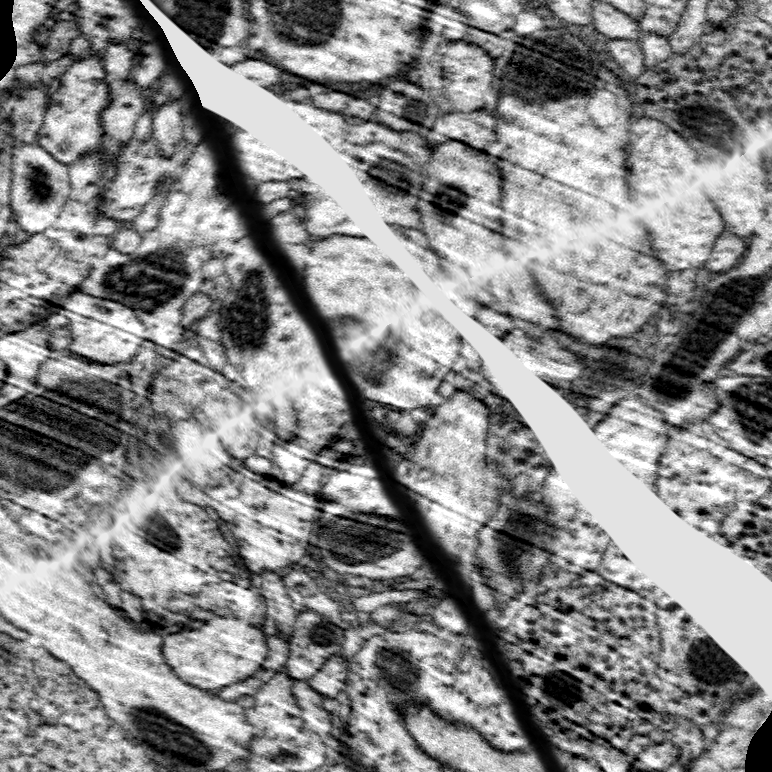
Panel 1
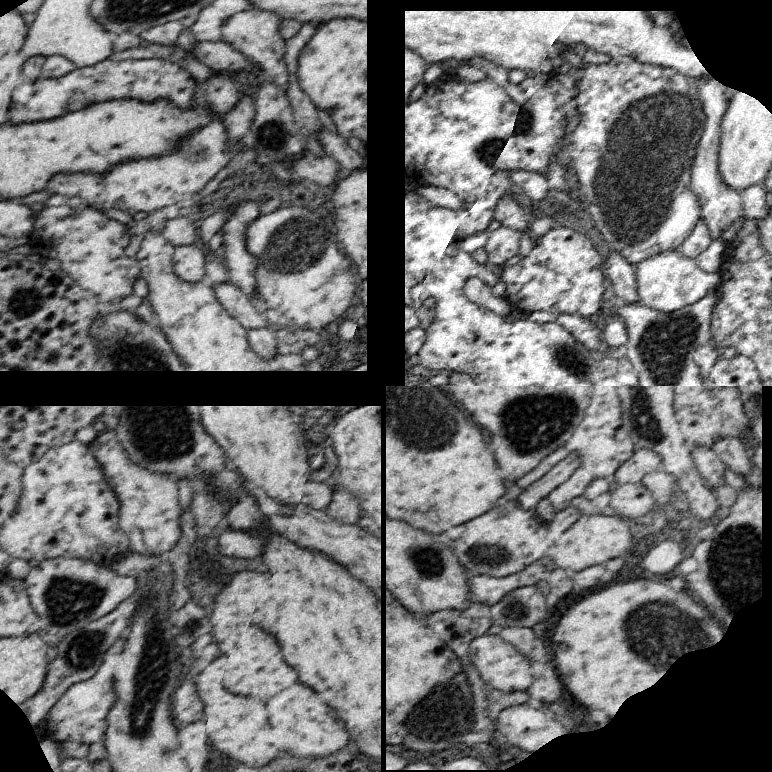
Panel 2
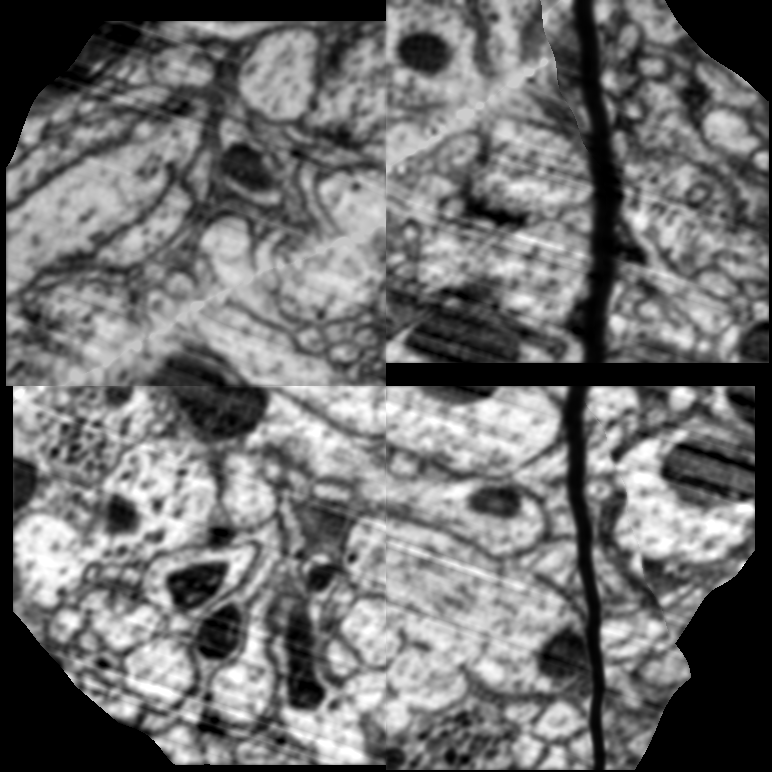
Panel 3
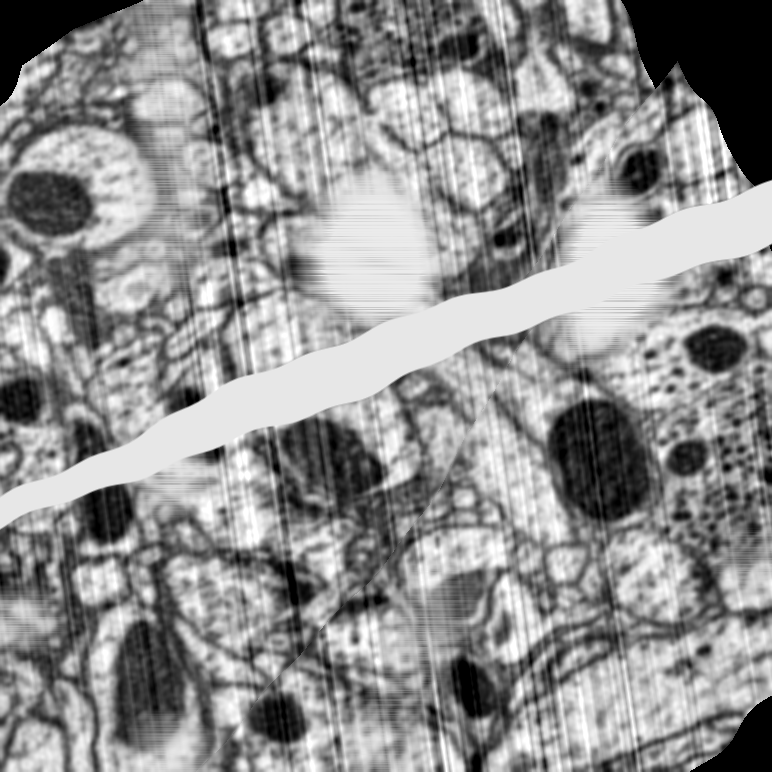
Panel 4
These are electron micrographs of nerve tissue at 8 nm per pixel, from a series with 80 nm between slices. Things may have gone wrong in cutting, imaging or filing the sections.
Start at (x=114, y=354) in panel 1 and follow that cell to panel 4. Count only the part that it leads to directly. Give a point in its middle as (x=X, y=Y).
(x=102, y=583)

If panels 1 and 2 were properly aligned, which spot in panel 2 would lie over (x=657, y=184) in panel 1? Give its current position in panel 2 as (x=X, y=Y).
(x=302, y=704)

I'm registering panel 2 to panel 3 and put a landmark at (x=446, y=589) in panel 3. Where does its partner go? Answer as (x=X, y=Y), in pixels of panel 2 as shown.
(x=343, y=644)

